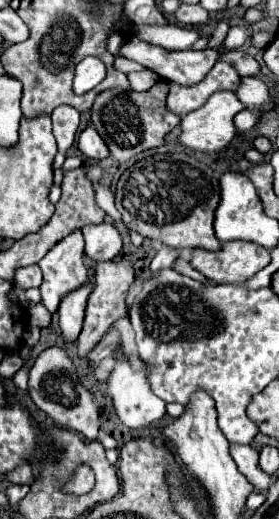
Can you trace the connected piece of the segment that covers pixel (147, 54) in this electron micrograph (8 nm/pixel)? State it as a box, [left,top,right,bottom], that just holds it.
[121,36,217,86]

